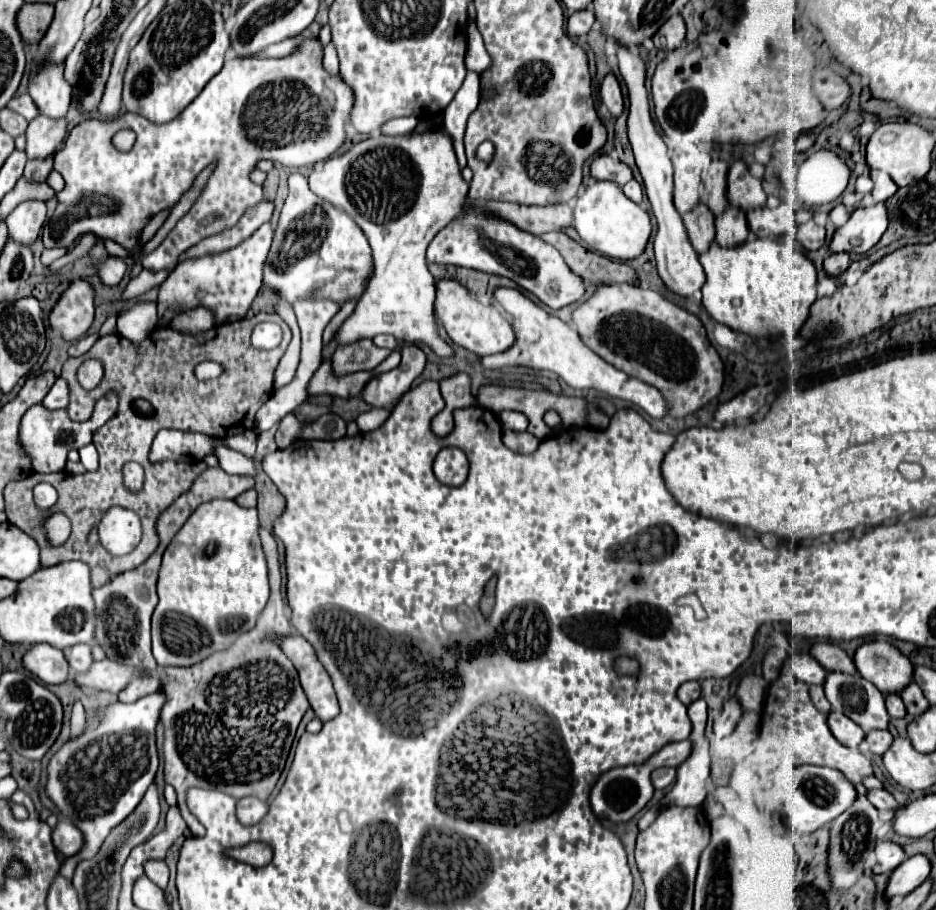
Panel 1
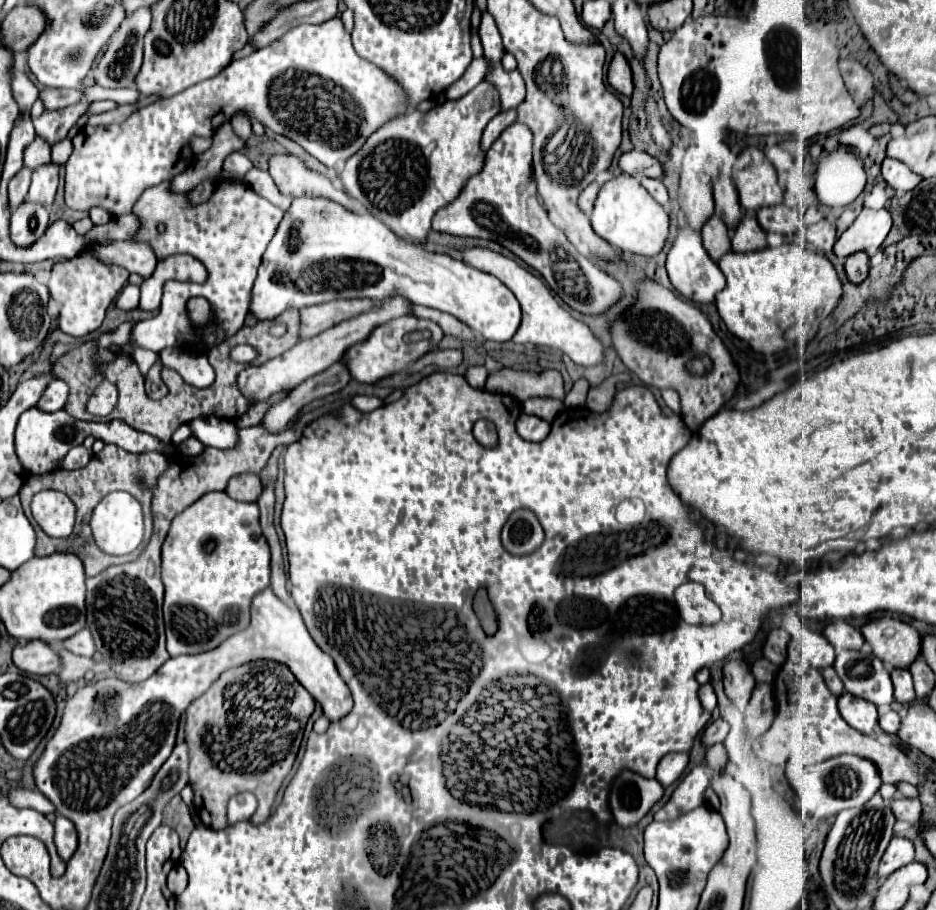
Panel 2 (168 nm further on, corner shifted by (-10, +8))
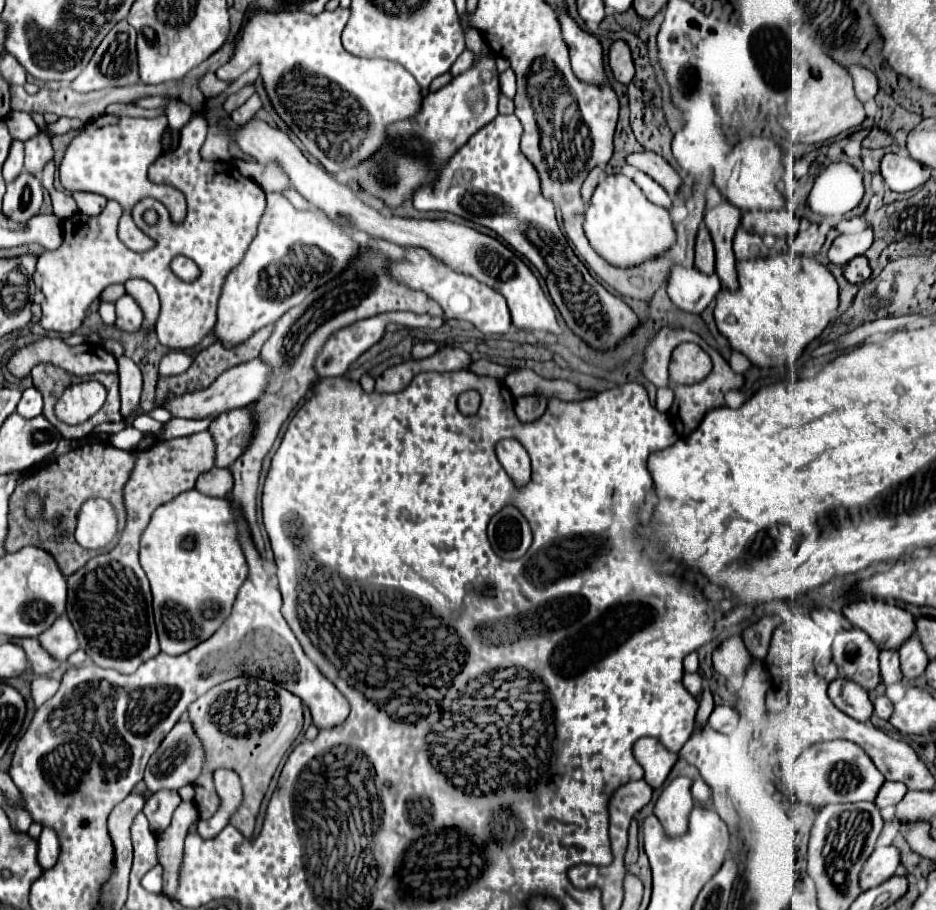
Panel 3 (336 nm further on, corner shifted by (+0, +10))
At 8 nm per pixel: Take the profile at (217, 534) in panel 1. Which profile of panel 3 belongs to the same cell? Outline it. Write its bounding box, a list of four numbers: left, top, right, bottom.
[140,489,248,655]

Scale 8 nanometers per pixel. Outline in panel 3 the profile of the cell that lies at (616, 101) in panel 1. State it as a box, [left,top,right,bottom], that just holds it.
[608,41,636,85]

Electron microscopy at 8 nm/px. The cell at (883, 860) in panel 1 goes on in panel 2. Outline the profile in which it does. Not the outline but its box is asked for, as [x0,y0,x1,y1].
[878,837,914,877]

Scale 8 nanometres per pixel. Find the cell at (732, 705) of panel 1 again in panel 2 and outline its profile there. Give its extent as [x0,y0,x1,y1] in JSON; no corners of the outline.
[724,661,756,711]

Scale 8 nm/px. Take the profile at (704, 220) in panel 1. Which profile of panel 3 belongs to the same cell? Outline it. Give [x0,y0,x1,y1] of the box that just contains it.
[696,229,714,275]

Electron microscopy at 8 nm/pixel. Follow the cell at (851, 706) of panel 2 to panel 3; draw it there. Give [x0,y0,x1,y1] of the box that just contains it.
[828,679,874,721]

